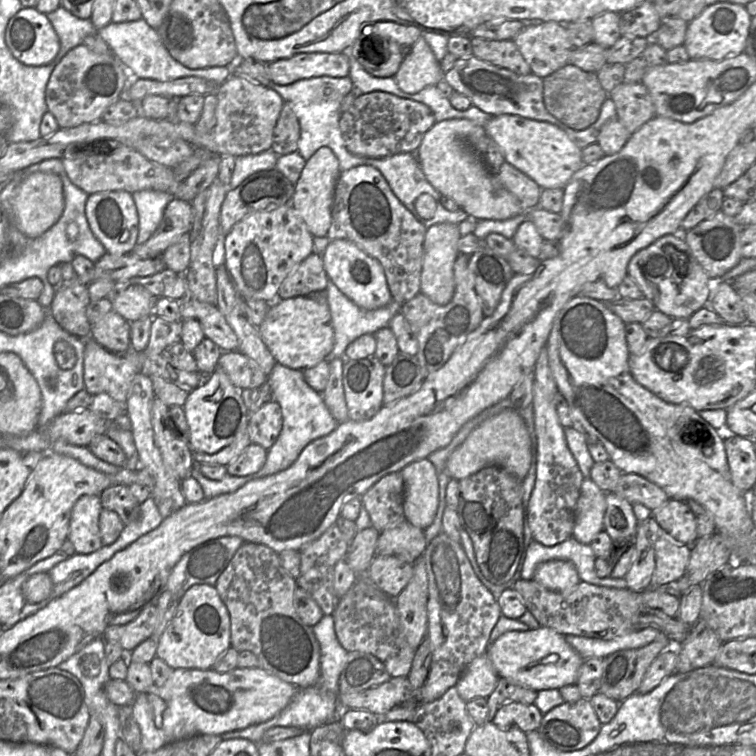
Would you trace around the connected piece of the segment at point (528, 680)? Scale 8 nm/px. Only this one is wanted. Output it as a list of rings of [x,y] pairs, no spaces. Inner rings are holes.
[[[542,626],[528,631],[506,632],[488,646],[486,654],[499,677],[537,692],[576,684],[578,671],[584,663],[563,634]]]

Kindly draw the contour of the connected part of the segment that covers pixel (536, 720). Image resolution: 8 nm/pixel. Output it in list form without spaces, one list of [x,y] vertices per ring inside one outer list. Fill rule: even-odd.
[[[507,702],[498,709],[492,722],[501,729],[517,727],[527,733],[539,728],[543,715],[534,703]]]

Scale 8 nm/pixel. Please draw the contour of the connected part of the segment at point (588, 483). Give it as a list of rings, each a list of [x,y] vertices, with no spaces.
[[[584,478],[576,504],[575,522],[572,537],[582,544],[589,545],[595,536],[604,530],[606,492],[592,479]]]

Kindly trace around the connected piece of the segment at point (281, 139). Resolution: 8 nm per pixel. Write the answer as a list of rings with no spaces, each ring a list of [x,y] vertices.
[[[284,102],[274,127],[274,135],[271,149],[280,155],[298,151],[300,139],[300,124],[297,116],[288,103]]]

